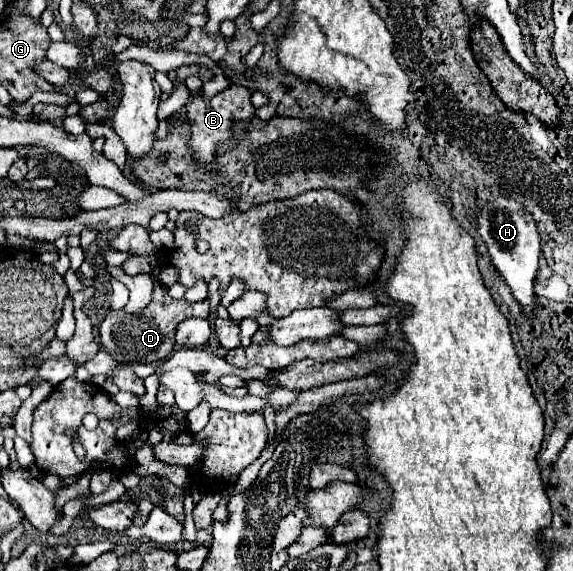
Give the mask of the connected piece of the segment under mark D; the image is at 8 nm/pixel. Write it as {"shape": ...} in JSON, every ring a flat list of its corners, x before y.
{"shape":[[154,278,154,294,150,304,136,314,128,314,124,310,110,310,100,324,100,342,118,362,156,366,174,352,176,326,190,316,208,318,210,316,208,300,202,302,174,300,168,296,168,286,162,284,158,278]]}

